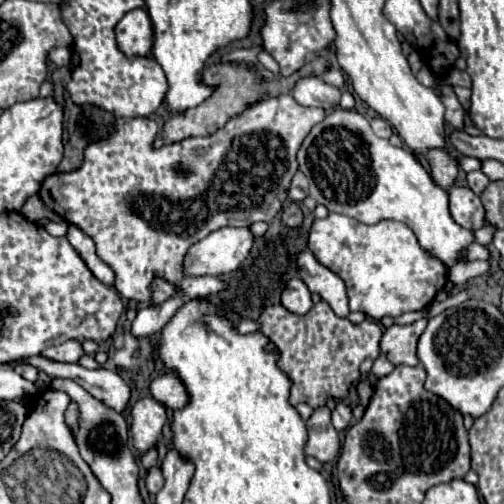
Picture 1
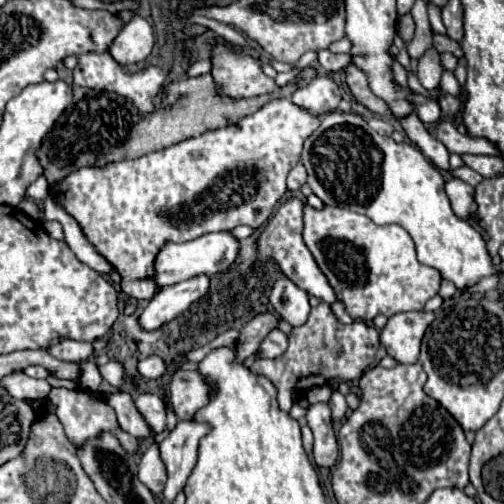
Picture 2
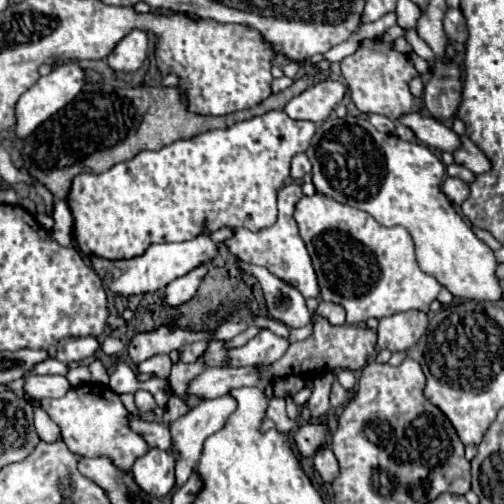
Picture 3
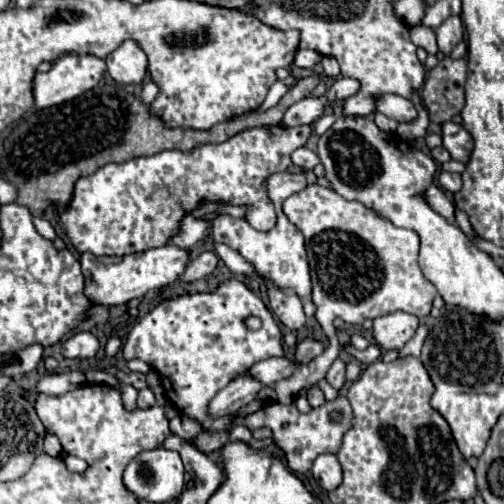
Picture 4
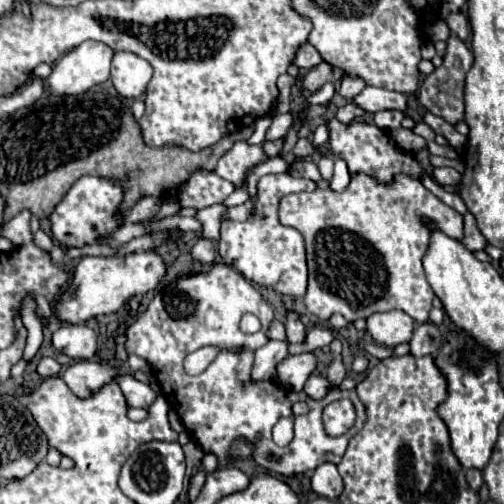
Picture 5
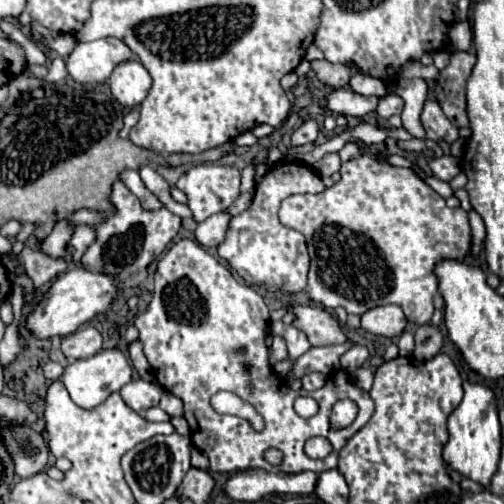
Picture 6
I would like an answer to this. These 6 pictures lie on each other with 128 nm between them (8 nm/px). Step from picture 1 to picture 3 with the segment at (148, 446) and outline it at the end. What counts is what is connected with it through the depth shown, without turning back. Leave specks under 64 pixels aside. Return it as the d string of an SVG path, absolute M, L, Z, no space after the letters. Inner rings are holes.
M138 390L136 392L136 408L142 410L142 412L154 412L158 406L156 406L156 402L154 402L154 398L152 398L150 392Z

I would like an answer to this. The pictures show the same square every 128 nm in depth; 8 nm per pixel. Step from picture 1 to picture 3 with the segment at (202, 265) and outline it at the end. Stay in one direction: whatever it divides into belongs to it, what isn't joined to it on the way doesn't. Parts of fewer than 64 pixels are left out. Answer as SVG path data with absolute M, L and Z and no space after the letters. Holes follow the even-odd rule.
M202 234L202 236L196 236L196 238L186 240L186 242L152 244L144 252L144 256L138 256L132 260L106 260L106 258L98 258L98 256L94 256L90 260L92 260L92 266L100 278L112 278L112 280L104 280L112 292L122 294L122 296L134 296L134 294L146 294L146 292L162 290L172 280L188 274L196 266L212 262L216 256L218 256L218 244L210 236Z

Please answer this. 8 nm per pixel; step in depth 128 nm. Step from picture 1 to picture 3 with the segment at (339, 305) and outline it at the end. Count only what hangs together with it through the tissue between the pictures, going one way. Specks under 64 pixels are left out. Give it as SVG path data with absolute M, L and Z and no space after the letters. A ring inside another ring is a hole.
M292 182L292 184L284 186L284 188L280 188L280 192L278 192L278 220L276 220L276 224L272 224L270 228L262 228L258 232L248 232L246 228L238 228L238 230L234 230L234 236L230 240L226 240L226 246L242 262L264 266L274 276L278 276L284 282L292 284L296 290L300 290L300 294L304 298L310 298L310 296L318 298L320 296L320 288L318 288L316 272L312 268L310 254L308 254L300 234L298 234L298 224L294 220L294 206L296 206L296 202L300 198L302 198L300 184Z

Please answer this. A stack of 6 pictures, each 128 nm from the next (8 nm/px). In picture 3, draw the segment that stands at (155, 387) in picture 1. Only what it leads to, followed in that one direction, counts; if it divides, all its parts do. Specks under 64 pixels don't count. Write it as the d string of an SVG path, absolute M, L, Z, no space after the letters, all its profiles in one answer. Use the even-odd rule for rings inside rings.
M254 366L246 368L206 368L200 376L190 380L186 394L196 396L200 400L214 400L218 396L228 394L232 388L256 386L260 384L260 376ZM170 396L170 400L168 400L166 406L168 406L168 410L166 410L164 416L162 416L162 420L164 420L166 424L178 420L180 416L184 416L184 414L190 410L190 406L186 404L186 400L180 398L180 396Z

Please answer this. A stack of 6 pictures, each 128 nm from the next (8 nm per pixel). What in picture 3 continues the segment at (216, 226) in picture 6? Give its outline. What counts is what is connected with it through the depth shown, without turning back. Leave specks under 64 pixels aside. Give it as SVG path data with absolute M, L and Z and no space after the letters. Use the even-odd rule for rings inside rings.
M206 266L194 268L192 272L188 272L186 276L170 282L164 290L164 298L162 298L162 306L164 308L178 308L182 304L186 304L198 290L202 278L206 276Z

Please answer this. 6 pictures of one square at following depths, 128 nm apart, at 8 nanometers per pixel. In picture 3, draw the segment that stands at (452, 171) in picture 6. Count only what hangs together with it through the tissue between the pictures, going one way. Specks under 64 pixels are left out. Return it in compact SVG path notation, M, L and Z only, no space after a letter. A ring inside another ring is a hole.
M446 178L442 184L442 192L448 196L448 200L456 206L460 206L470 196L470 186L462 182L460 178Z

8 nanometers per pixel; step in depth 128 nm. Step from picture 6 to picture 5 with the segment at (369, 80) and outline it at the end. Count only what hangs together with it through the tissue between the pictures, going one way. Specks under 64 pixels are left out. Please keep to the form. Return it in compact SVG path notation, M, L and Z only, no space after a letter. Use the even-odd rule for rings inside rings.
M344 76L342 78L342 84L340 84L340 96L344 96L346 100L352 100L354 96L358 96L362 90L364 90L364 80L360 78L350 78L350 76Z

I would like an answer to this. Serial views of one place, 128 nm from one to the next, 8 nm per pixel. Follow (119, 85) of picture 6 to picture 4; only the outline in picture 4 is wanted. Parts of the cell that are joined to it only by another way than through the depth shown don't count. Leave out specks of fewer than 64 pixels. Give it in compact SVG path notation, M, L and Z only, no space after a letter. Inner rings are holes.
M126 40L112 54L108 54L106 66L116 82L138 84L146 76L148 58L144 50L138 46L138 42Z

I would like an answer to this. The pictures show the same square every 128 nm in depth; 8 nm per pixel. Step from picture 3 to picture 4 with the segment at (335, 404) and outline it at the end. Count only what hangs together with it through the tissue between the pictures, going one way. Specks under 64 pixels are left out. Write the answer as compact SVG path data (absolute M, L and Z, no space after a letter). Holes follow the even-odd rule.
M338 358L336 362L332 362L332 366L330 366L330 370L328 370L328 374L326 374L326 380L328 380L328 384L332 386L332 388L336 388L336 390L342 390L342 386L344 386L344 382L346 382L346 364Z

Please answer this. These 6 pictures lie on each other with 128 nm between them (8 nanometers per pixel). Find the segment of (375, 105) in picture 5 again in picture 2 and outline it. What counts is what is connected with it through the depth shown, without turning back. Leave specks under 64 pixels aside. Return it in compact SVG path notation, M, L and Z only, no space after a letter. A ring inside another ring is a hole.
M438 122L434 126L434 136L454 154L488 154L488 156L500 156L500 150L494 142L486 138L472 138L466 134L460 134L452 122Z

